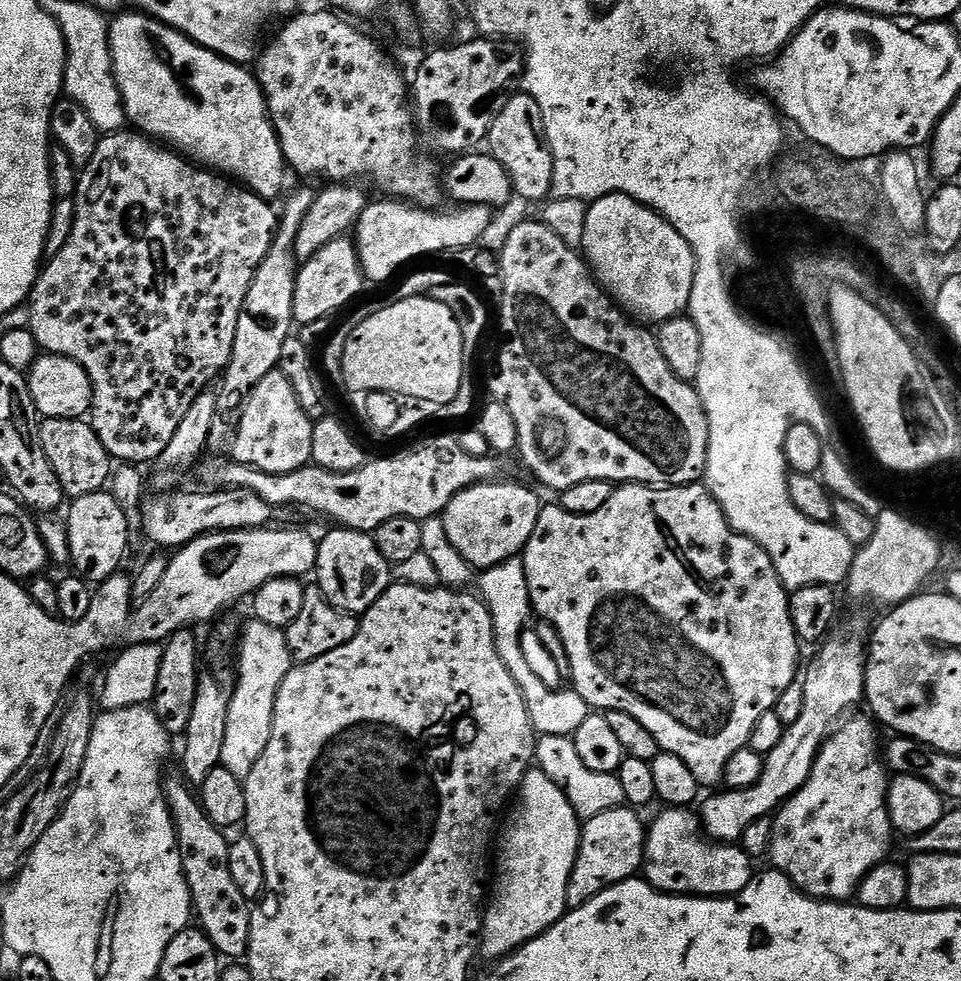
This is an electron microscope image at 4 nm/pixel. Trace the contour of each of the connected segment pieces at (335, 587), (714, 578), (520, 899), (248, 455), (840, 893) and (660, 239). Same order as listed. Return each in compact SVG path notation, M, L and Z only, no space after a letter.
M339 526L331 529L319 541L317 562L314 571L315 583L322 590L322 594L339 612L363 614L393 583L393 565L378 554L375 539L369 533L355 532L352 528Z
M697 482L679 486L625 484L617 487L613 491L610 502L606 502L606 506L602 506L602 510L594 510L594 514L570 514L565 508L560 507L559 503L545 503L538 514L538 523L534 525L534 534L530 534L530 542L526 542L522 559L524 561L526 582L530 590L530 598L532 599L535 615L537 617L540 615L539 619L541 621L553 624L556 627L556 632L562 638L562 642L566 646L566 654L570 658L570 670L572 671L570 677L571 687L588 703L589 709L625 712L626 714L630 714L630 718L638 718L638 722L642 722L642 726L646 726L646 730L650 730L650 734L654 734L661 752L674 754L678 758L682 758L682 762L686 762L686 766L690 766L690 774L694 774L694 778L700 783L701 789L712 790L717 786L723 785L724 771L726 770L728 760L734 758L734 754L738 754L738 750L748 747L748 739L750 738L750 734L754 734L754 726L758 726L758 718L762 718L762 714L773 711L778 698L782 698L782 690L786 690L786 686L790 686L790 682L798 679L796 667L800 664L802 641L796 636L794 622L790 622L790 614L788 613L789 589L784 587L784 581L780 579L778 570L774 570L774 562L770 558L770 554L766 554L766 550L762 550L762 546L758 541L746 538L742 533L734 531L729 526L728 519L722 514L722 510L715 498L708 493L708 489L704 487L703 483Z
M539 766L529 768L528 773L524 775L511 812L512 817L505 824L503 821L498 832L498 839L494 844L496 881L493 884L491 881L490 895L487 897L486 907L482 912L482 931L478 952L481 957L489 956L492 962L499 961L524 944L529 944L536 936L544 935L566 915L569 911L566 890L580 849L582 821L566 798L564 791Z
M278 370L266 374L266 378L262 378L262 382L254 386L250 398L244 403L240 425L230 441L231 459L237 464L257 468L259 472L290 474L294 470L305 467L312 459L313 423L313 420L306 414L306 410L302 410L302 402L298 402L298 394L294 394L294 386L290 386L286 374Z
M867 715L855 716L845 719L828 737L816 755L810 778L806 778L806 786L802 786L802 790L798 790L786 803L780 805L772 820L771 867L786 874L792 885L805 896L825 902L851 901L862 878L866 878L874 866L889 859L888 851L892 848L894 837L888 813L890 772L882 759L882 741L876 733L878 724Z
M621 192L603 196L602 199L588 204L582 255L588 267L592 269L597 284L629 317L645 325L659 326L687 313L690 294L696 291L694 252L690 250L690 242L686 242L686 238L682 238L682 234L678 234L678 230L674 230L668 220L634 198L623 196Z

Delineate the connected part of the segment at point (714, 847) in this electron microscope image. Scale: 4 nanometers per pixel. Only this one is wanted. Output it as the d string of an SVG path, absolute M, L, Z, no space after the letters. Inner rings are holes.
M669 807L653 824L647 825L643 875L658 892L682 896L723 898L737 896L754 875L753 857L736 844L713 842L704 835L697 813L688 808Z

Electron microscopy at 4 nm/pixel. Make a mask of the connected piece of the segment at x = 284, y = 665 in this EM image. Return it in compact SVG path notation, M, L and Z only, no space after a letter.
M253 619L249 621L249 625L244 632L242 630L241 642L240 672L238 668L235 694L232 696L230 710L227 712L226 737L222 742L220 763L223 768L230 770L230 774L243 778L250 774L250 770L254 770L254 762L258 762L258 758L262 758L262 750L266 750L266 746L270 742L272 737L272 711L276 705L276 695L286 678L286 674L294 665L290 650L286 646L283 628L266 626L265 623Z

